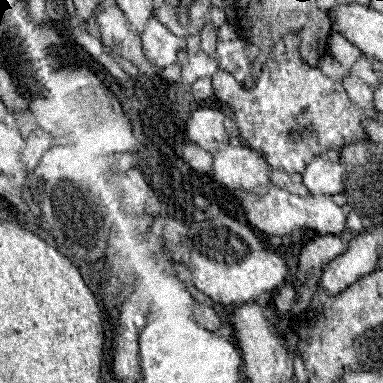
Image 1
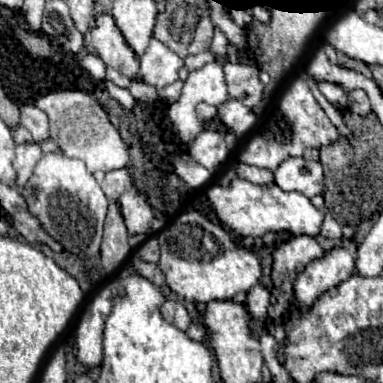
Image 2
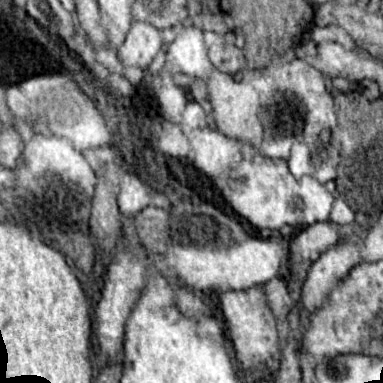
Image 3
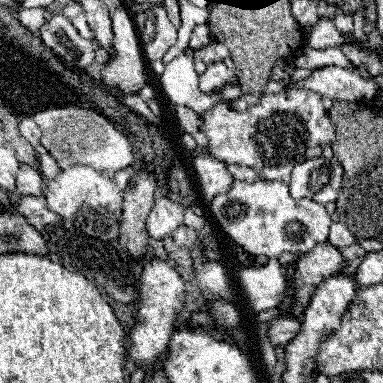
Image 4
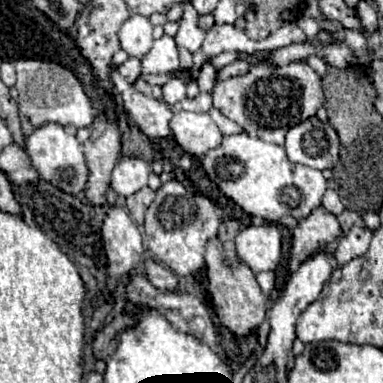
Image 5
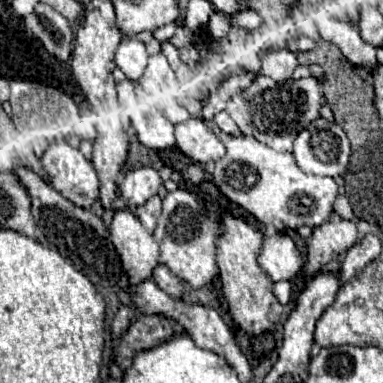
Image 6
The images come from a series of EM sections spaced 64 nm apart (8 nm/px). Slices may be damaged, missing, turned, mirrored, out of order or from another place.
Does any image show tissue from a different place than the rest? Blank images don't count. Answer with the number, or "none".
none

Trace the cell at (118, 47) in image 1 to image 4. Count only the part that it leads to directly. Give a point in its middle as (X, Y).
(100, 23)

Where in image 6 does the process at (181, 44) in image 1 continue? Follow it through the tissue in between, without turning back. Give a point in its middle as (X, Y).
(132, 57)

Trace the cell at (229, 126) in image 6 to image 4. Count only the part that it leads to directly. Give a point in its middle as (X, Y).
(243, 174)

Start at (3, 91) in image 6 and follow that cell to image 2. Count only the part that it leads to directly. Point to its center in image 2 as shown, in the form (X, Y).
(37, 121)

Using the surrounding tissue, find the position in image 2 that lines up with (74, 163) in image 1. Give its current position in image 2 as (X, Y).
(66, 173)

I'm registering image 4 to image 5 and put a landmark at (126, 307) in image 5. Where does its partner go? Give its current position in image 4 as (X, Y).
(176, 343)

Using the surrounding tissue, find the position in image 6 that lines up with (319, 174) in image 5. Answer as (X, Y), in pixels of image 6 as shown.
(329, 181)

